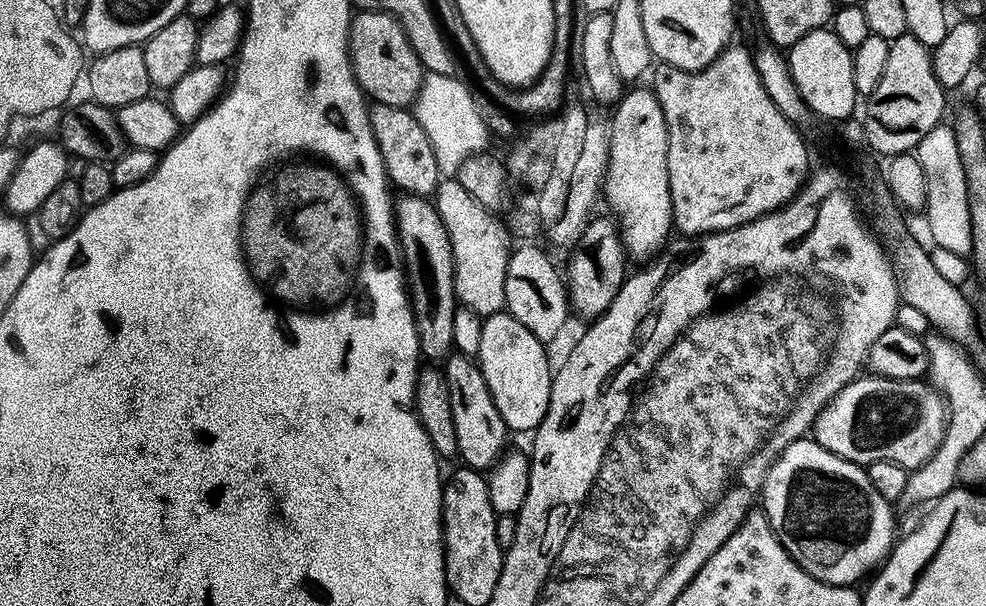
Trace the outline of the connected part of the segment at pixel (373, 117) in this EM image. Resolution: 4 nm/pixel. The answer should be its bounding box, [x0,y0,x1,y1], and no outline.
[368,103,442,197]

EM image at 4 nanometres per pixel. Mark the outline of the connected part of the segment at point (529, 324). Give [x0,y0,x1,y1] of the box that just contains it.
[504,248,570,342]

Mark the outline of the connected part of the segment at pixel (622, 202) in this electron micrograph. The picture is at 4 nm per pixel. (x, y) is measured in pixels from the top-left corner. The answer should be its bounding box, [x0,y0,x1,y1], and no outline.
[602,87,673,260]

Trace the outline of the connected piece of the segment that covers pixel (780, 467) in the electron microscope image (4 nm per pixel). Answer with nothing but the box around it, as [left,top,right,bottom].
[758,438,894,585]

